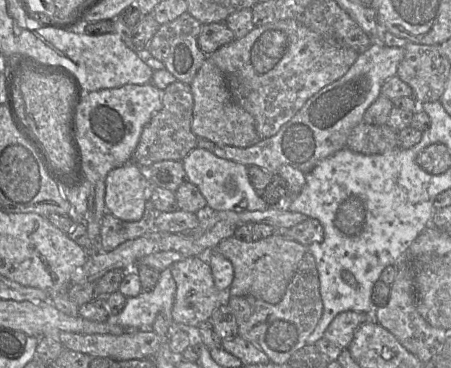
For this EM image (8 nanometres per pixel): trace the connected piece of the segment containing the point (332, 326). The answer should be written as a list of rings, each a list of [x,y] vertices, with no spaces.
[[[375,310],[374,312],[341,312],[331,321],[323,337],[345,349],[352,342],[356,329],[366,322],[375,322]]]

